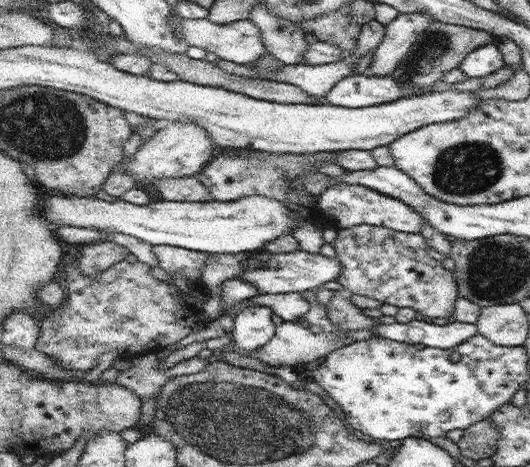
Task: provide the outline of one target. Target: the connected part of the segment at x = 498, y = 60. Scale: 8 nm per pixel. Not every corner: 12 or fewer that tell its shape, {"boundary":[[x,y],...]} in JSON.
{"boundary":[[494,43],[478,47],[460,63],[468,79],[488,77],[504,67]]}

